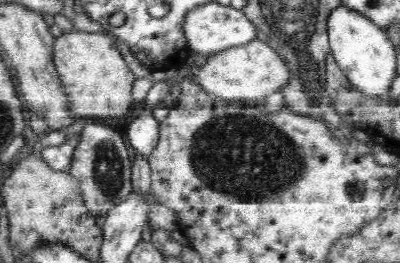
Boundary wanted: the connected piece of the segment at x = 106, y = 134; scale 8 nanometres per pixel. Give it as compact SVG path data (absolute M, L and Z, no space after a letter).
M88 123L79 127L80 141L73 156L70 174L77 178L82 198L92 218L107 217L133 191L131 159L123 135L103 123Z

